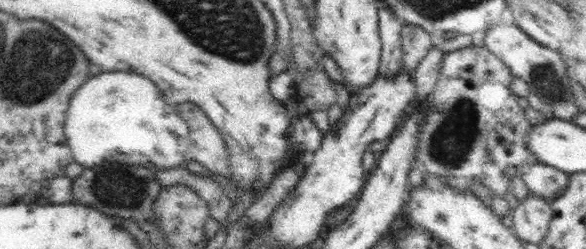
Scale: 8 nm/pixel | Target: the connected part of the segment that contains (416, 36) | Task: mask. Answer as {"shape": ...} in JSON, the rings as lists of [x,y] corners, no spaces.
{"shape":[[[403,24],[401,30],[403,68],[411,76],[415,76],[418,64],[428,54],[428,50],[430,50],[434,40],[435,38],[423,28],[412,26],[411,24]]]}

